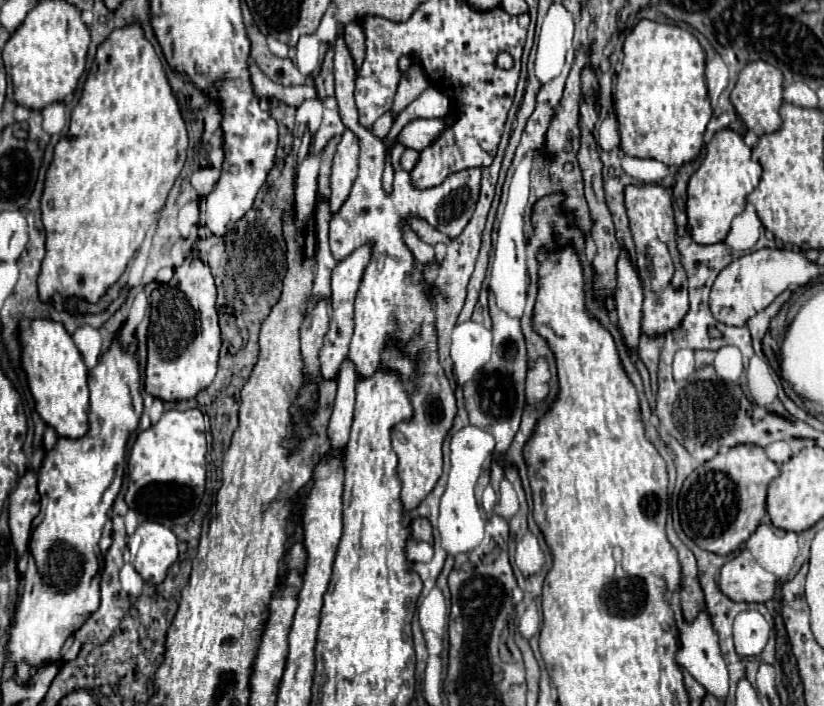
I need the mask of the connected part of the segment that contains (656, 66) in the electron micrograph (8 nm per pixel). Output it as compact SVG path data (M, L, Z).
M642 19L625 38L623 52L625 58L615 84L615 112L619 118L623 154L635 158L653 158L671 168L679 168L683 162L697 158L703 148L705 128L713 118L705 86L705 52L697 38L685 28Z

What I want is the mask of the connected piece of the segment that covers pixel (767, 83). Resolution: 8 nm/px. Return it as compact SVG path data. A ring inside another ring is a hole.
M749 62L741 72L739 80L731 92L731 102L739 114L739 118L745 122L745 126L755 132L757 136L775 132L781 126L779 108L783 104L783 74L775 66L769 66L769 62Z

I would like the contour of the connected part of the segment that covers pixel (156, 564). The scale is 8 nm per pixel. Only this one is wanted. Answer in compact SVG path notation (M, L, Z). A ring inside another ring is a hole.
M141 522L129 538L129 542L137 540L131 558L133 568L145 582L161 584L169 566L177 560L177 536L157 522Z

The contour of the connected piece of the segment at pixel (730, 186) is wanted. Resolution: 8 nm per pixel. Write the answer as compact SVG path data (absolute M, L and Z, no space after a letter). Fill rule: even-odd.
M723 128L713 134L711 142L705 148L705 160L691 176L687 190L687 218L695 242L715 244L725 240L731 228L731 220L743 212L747 194L759 184L761 172L761 164L751 160L751 148L743 142L743 136L739 132Z

